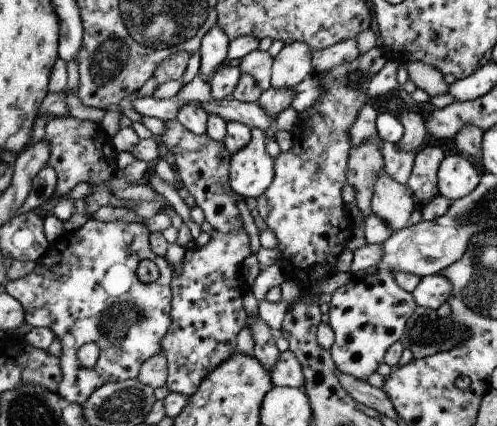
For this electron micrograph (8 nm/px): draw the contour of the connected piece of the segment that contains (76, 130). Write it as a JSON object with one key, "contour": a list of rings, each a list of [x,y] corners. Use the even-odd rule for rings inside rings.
{"contour":[[[72,115],[57,116],[50,119],[45,127],[45,138],[51,146],[48,166],[57,172],[55,194],[50,203],[60,199],[58,195],[70,194],[71,190],[80,183],[92,183],[92,194],[84,199],[85,210],[89,215],[99,210],[101,206],[113,204],[119,206],[125,201],[117,199],[108,189],[107,182],[117,170],[117,151],[112,148],[111,136],[104,132],[100,124],[91,120],[81,120]]]}

